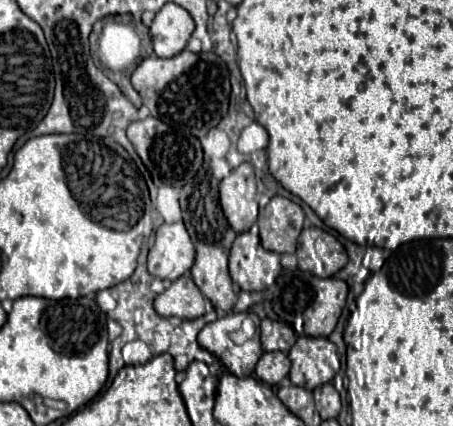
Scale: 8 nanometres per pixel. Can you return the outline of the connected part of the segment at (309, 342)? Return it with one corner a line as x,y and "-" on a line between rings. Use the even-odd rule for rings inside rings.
298,337
288,357
292,361
290,381
306,389
332,381
341,368
336,345
328,338

